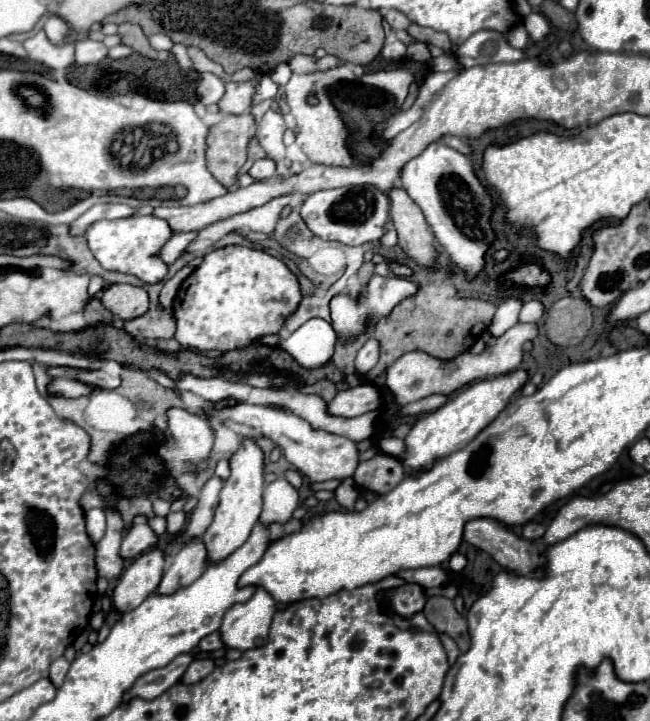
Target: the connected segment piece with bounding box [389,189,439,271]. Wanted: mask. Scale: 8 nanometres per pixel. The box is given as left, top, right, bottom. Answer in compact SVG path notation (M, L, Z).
M393 189L391 197L391 221L395 219L395 229L399 235L399 247L417 265L433 271L437 265L439 251L435 247L435 237L427 227L423 211L413 203L413 199L403 189Z

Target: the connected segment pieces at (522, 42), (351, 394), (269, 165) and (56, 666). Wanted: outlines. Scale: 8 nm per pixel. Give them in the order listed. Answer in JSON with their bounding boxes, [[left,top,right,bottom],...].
[[509,25,529,49],[329,381,381,417],[249,157,275,181],[49,657,71,687]]

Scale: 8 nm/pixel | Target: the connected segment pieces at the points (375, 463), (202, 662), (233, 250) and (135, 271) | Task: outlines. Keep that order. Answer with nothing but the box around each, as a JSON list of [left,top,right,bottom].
[[353,453,405,495],[183,657,215,685],[173,245,303,353],[85,215,173,283]]

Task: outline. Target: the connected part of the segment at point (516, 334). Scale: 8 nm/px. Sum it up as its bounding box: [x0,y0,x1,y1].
[385,323,537,405]

